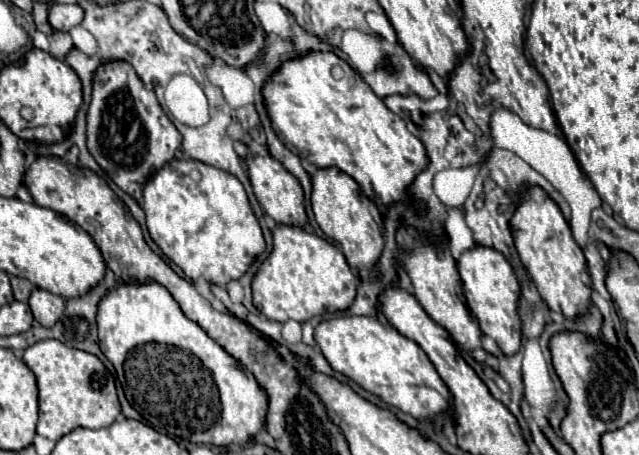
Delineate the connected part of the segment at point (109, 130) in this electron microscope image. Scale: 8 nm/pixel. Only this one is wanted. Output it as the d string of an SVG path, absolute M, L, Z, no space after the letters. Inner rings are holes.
M109 60L93 72L93 94L87 110L87 148L109 178L129 196L141 200L145 180L155 172L155 164L173 160L181 146L181 134L167 118L153 90L147 90L123 60Z

